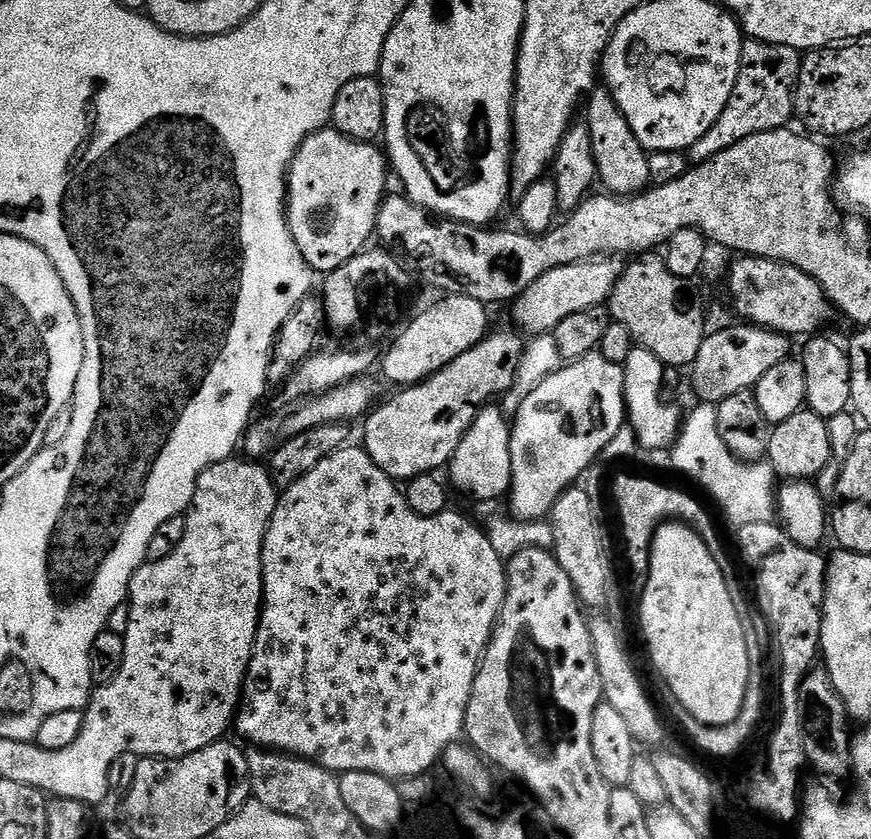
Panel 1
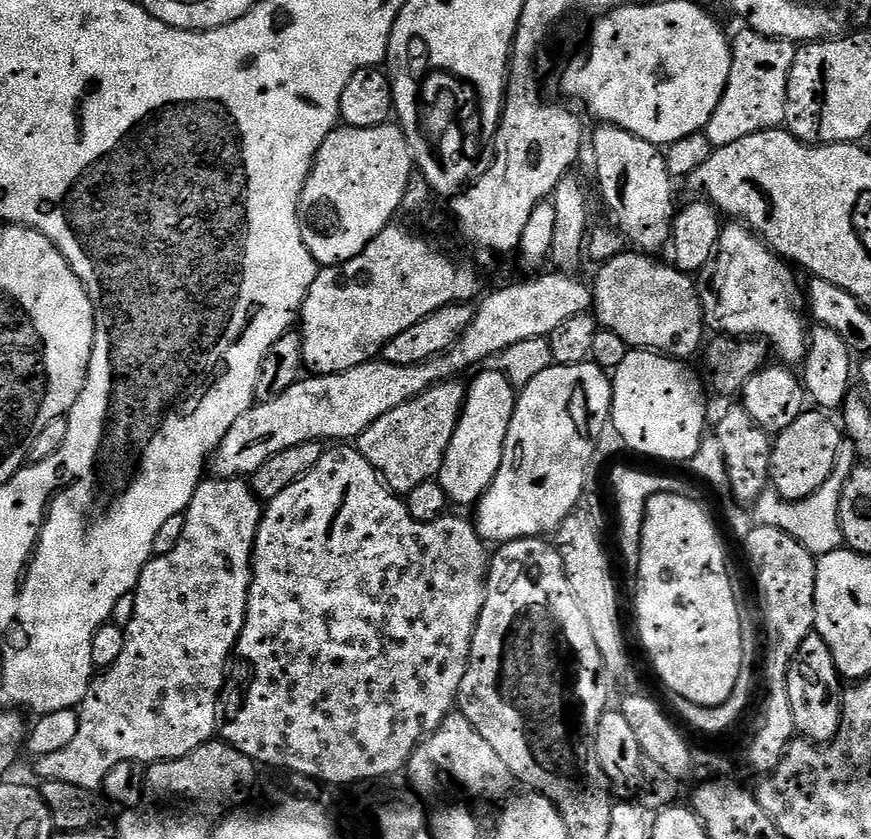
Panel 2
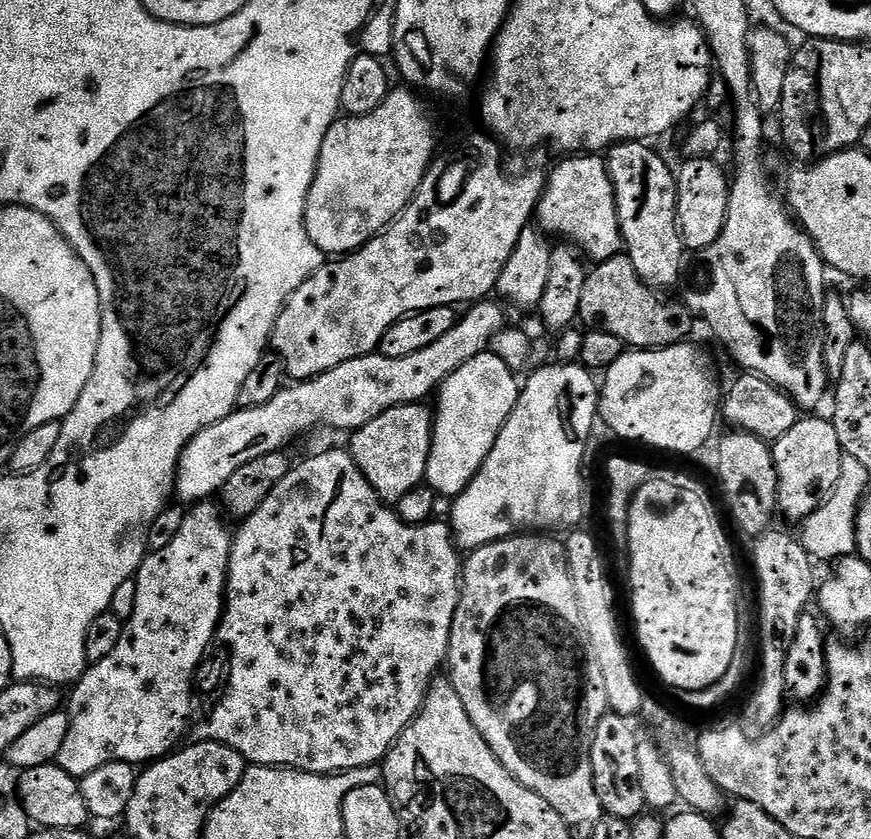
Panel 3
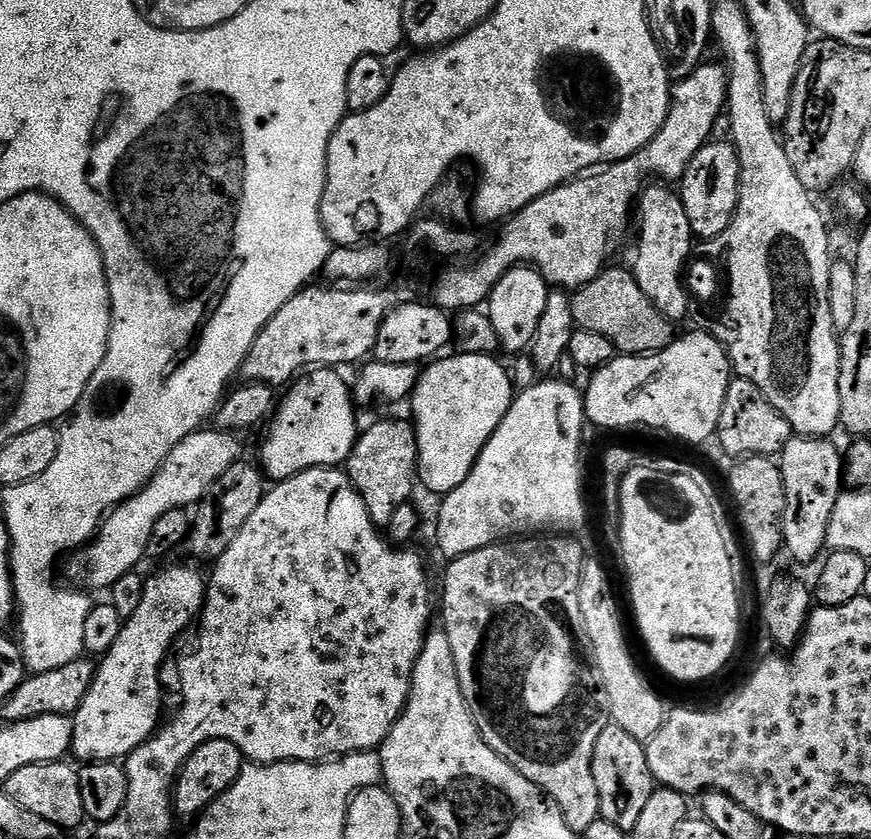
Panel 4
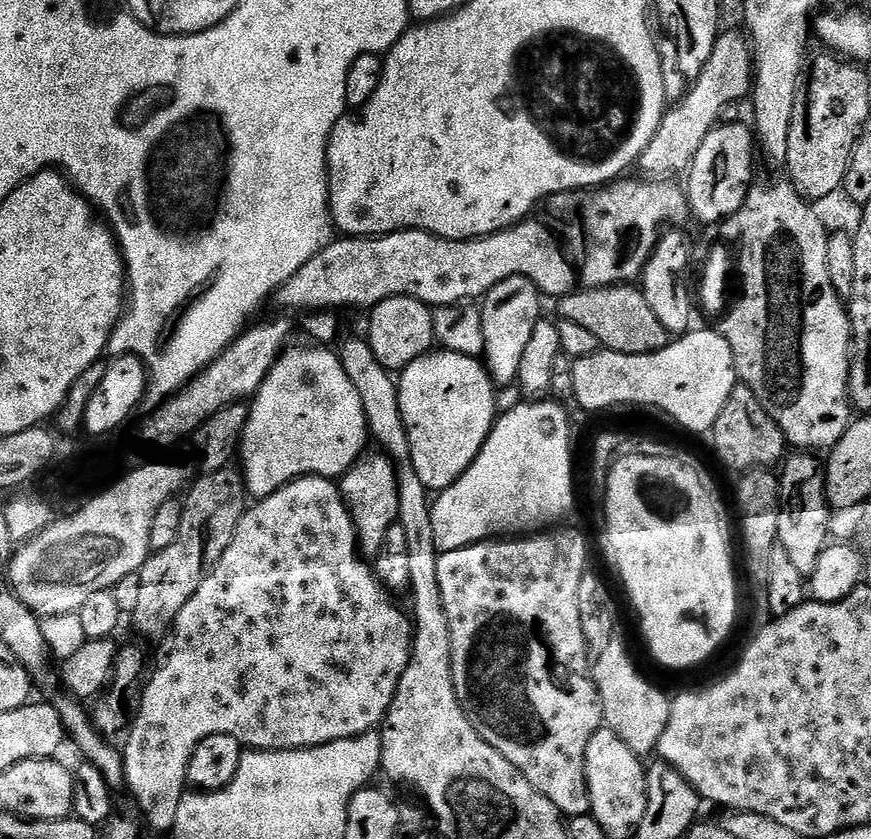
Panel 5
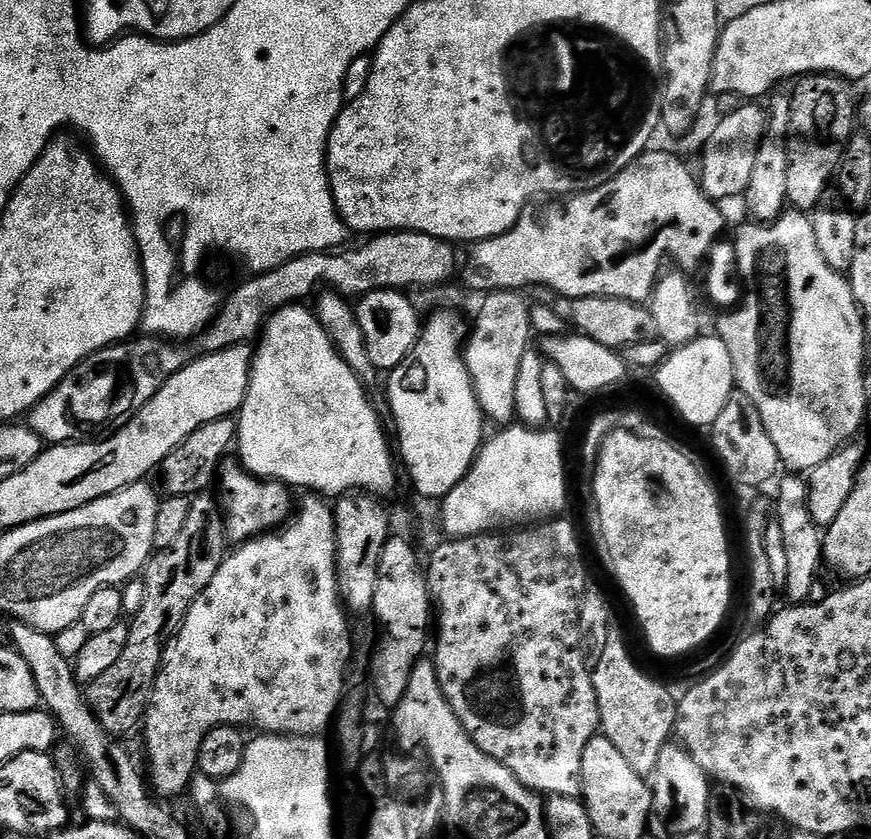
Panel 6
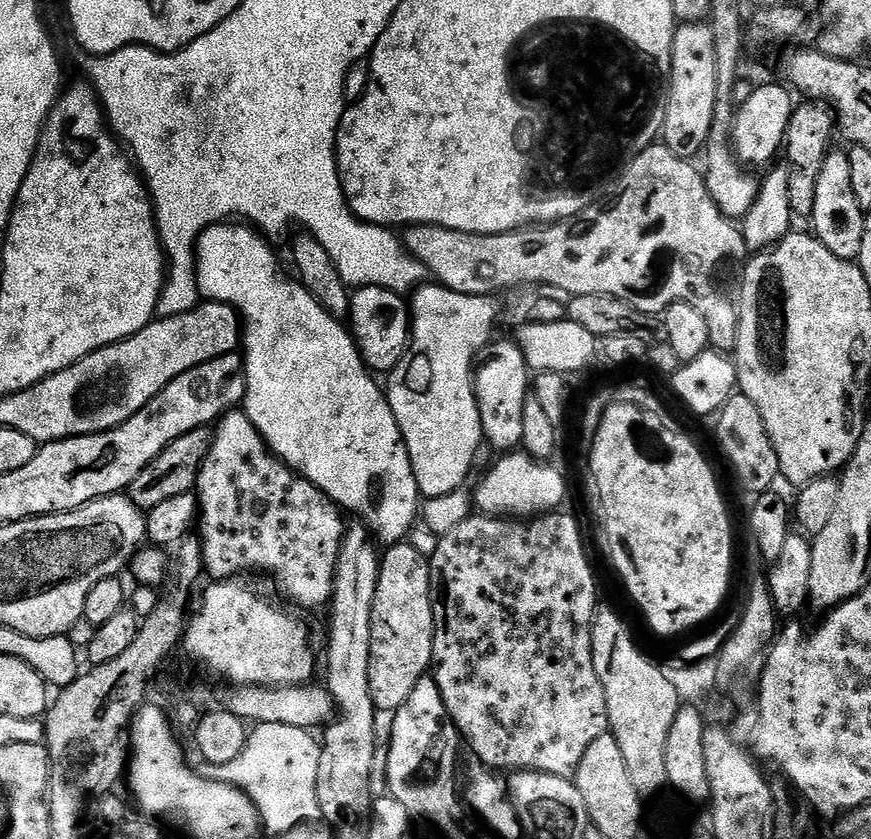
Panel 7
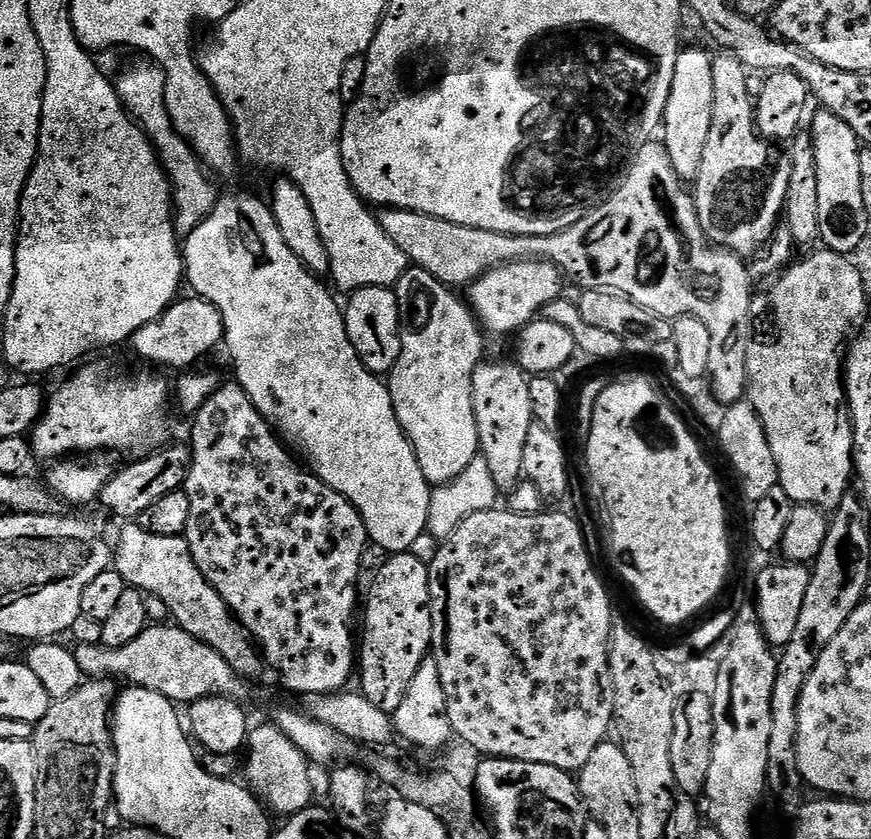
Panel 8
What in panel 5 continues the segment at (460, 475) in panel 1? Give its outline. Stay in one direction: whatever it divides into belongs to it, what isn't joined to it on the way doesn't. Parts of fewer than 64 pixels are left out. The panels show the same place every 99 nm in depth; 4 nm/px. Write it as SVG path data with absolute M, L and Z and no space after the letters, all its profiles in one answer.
M433 350L402 369L398 376L398 387L414 470L418 470L418 478L422 478L429 490L439 494L472 465L480 448L488 441L492 426L498 419L497 385L479 359L445 350Z

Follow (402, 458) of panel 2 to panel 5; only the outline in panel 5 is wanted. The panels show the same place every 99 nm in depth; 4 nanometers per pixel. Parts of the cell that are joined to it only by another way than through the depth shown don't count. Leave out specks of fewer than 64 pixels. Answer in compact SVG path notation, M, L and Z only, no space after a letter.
M383 450L375 451L365 451L364 455L359 456L338 480L340 493L356 527L360 554L365 558L379 556L381 550L384 549L386 534L390 534L390 526L397 524L400 519L396 467Z

